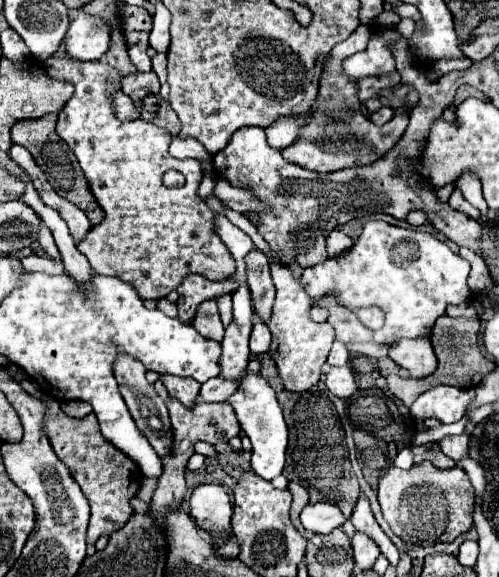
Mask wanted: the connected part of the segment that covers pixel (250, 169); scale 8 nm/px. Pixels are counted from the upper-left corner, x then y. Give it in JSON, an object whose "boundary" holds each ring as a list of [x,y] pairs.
{"boundary":[[[241,127],[241,131],[233,133],[227,147],[223,147],[217,157],[213,155],[213,167],[219,177],[229,179],[229,183],[235,187],[251,189],[271,207],[271,211],[259,215],[257,229],[271,245],[279,263],[297,259],[303,269],[313,267],[327,259],[325,237],[329,231],[339,227],[339,223],[373,213],[387,213],[395,219],[407,219],[411,211],[423,211],[427,221],[447,239],[479,253],[479,237],[483,231],[481,225],[475,219],[469,219],[465,213],[453,211],[447,203],[441,203],[437,191],[417,187],[417,175],[395,175],[397,167],[393,167],[393,151],[365,167],[317,173],[285,161],[277,149],[265,143],[265,129]]]}

